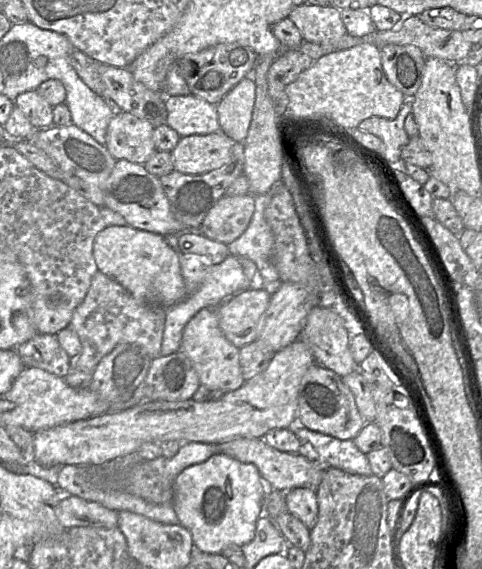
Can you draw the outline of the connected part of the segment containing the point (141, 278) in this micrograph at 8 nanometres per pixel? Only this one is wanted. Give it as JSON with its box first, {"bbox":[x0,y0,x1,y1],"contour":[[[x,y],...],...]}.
{"bbox":[94,226,186,308],"contour":[[[107,226],[94,238],[97,270],[121,284],[135,299],[166,308],[186,296],[177,251],[164,236],[127,226]]]}

